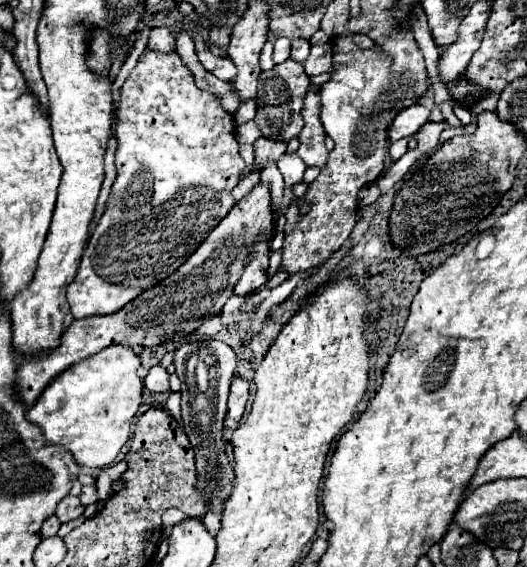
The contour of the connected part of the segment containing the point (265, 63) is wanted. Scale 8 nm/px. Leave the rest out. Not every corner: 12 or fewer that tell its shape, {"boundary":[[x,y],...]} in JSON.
{"boundary":[[270,37],[260,55],[260,67],[270,69],[274,39]]}

